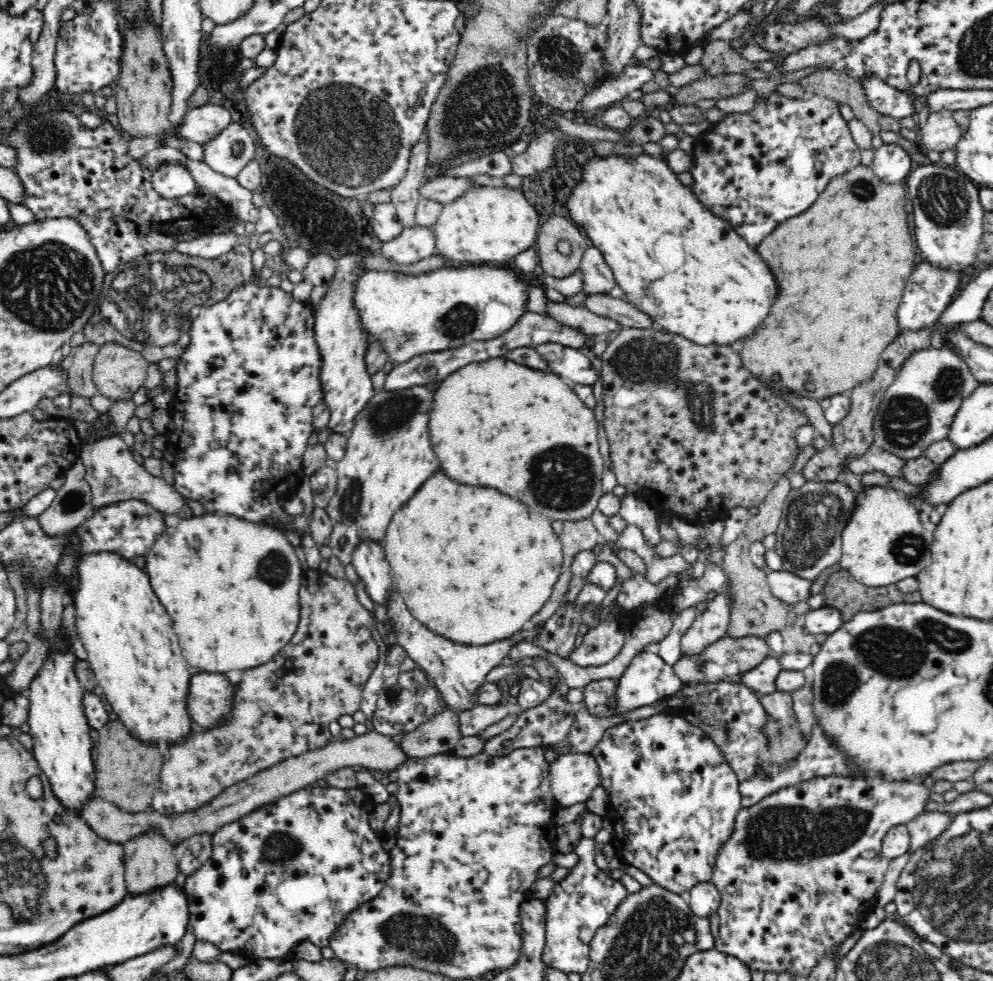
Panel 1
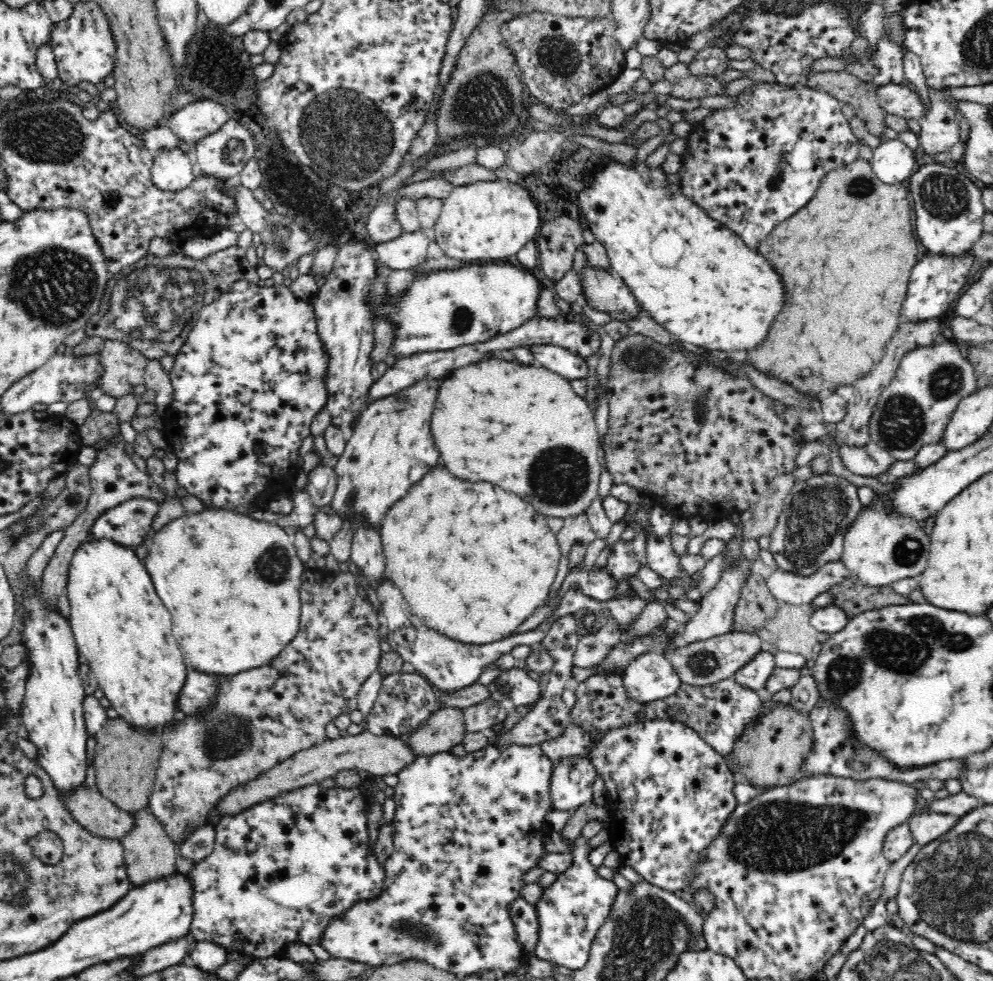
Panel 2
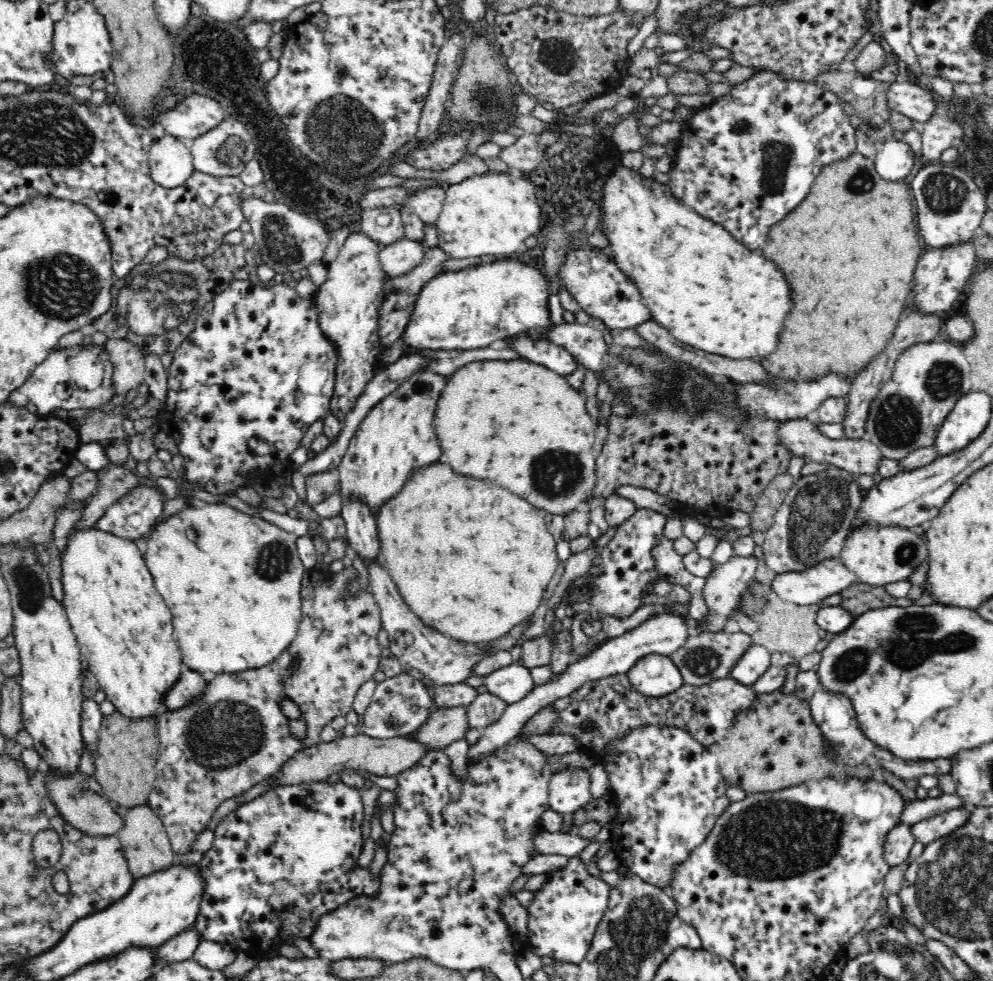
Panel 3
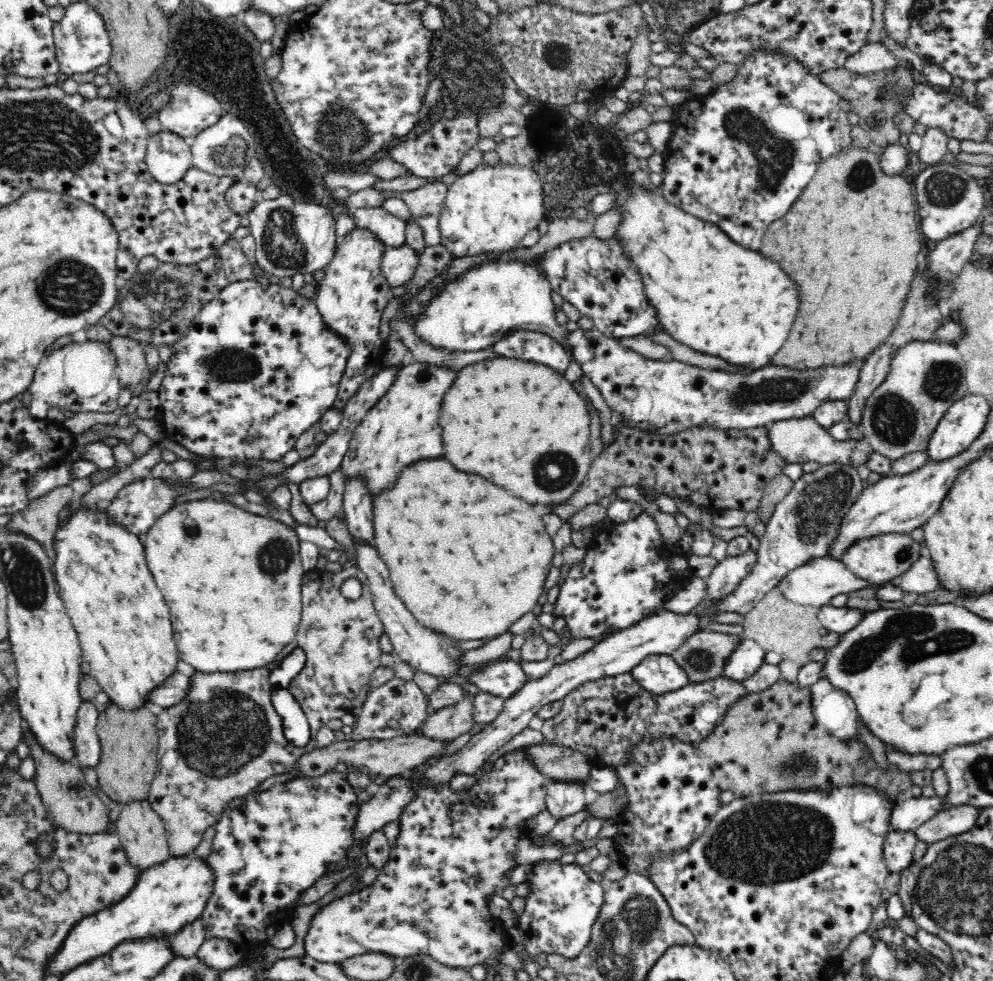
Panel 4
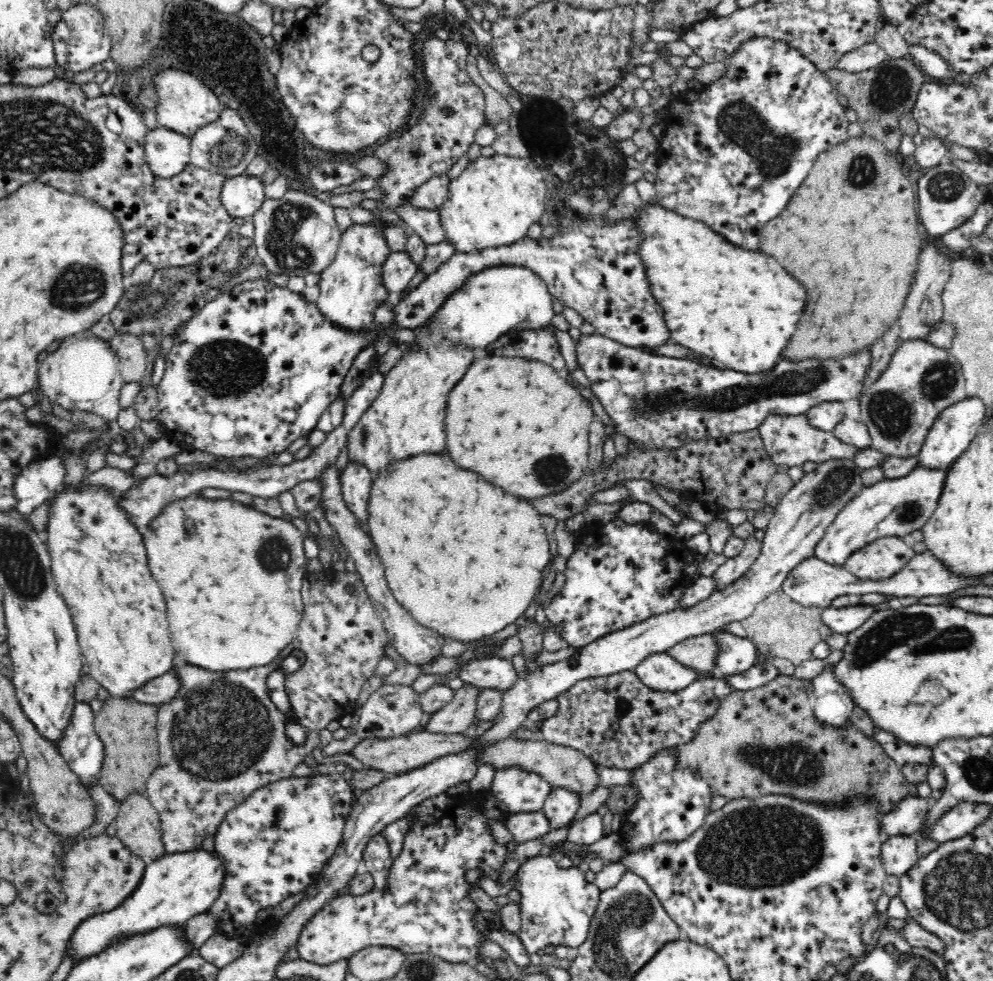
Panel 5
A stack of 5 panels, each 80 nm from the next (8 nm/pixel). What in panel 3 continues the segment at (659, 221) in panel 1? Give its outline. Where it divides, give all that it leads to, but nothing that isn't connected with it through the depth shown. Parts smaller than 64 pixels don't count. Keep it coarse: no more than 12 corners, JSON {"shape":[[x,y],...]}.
{"shape":[[622,165],[601,228],[654,321],[772,354],[782,270]]}

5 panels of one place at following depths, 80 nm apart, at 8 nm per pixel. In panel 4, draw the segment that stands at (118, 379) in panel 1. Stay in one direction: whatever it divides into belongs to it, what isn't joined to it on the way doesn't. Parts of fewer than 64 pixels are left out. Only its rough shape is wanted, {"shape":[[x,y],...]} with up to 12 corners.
{"shape":[[128,336],[109,343],[122,387],[135,386],[148,363],[142,343]]}

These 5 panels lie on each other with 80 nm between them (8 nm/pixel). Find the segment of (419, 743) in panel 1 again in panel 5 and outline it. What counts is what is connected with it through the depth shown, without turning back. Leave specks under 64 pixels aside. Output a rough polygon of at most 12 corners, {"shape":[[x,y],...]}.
{"shape":[[464,683],[424,730],[460,734],[475,719],[481,686]]}

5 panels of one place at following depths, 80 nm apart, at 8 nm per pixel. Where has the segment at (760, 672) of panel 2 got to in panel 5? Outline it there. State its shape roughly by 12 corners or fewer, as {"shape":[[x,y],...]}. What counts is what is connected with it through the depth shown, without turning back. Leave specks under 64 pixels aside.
{"shape":[[723,630],[712,635],[718,645],[717,676],[738,674],[756,662],[749,638]]}

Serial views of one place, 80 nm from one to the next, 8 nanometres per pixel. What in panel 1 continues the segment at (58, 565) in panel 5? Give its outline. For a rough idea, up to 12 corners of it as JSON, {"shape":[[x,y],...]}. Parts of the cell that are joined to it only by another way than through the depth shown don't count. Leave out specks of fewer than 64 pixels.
{"shape":[[77,558],[76,641],[138,740],[180,744],[190,670],[131,559]]}

